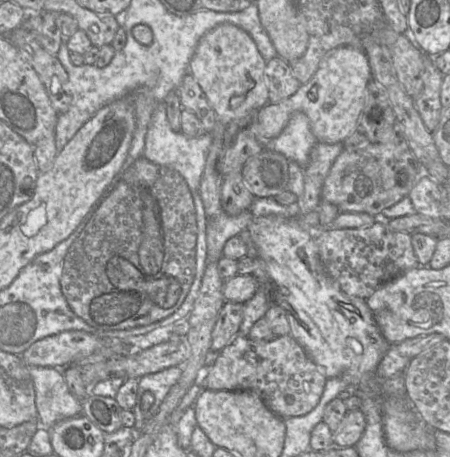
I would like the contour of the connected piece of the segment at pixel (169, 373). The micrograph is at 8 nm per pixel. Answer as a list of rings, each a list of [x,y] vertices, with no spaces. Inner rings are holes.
[[[173,366],[156,373],[145,375],[139,379],[137,398],[142,397],[146,391],[152,392],[155,398],[154,404],[144,413],[146,421],[150,420],[157,413],[160,404],[171,387],[177,383],[181,374],[181,368]]]

